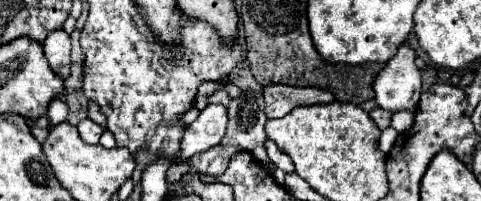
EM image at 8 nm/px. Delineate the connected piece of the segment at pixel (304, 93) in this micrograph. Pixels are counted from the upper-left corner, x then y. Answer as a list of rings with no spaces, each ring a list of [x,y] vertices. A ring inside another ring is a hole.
[[[272,84],[264,88],[264,104],[268,118],[282,118],[298,106],[330,102],[334,102],[334,96],[320,88],[298,88],[286,84]]]

